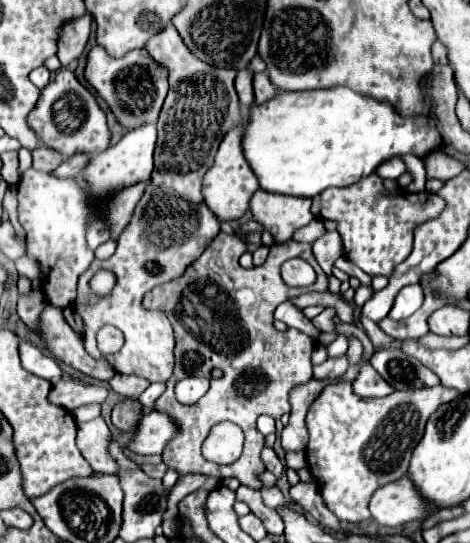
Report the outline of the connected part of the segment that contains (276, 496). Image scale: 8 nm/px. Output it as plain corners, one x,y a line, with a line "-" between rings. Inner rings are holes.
272,486
272,488
262,490
262,498
264,498
264,504
266,504
266,506
276,508
276,506
280,506
280,504
286,504
286,506
292,506
292,510
300,510
302,514
306,514
306,510
304,510
304,508
300,508
298,504
294,504
294,502
292,502
292,500
288,500
288,498
284,498
278,486

